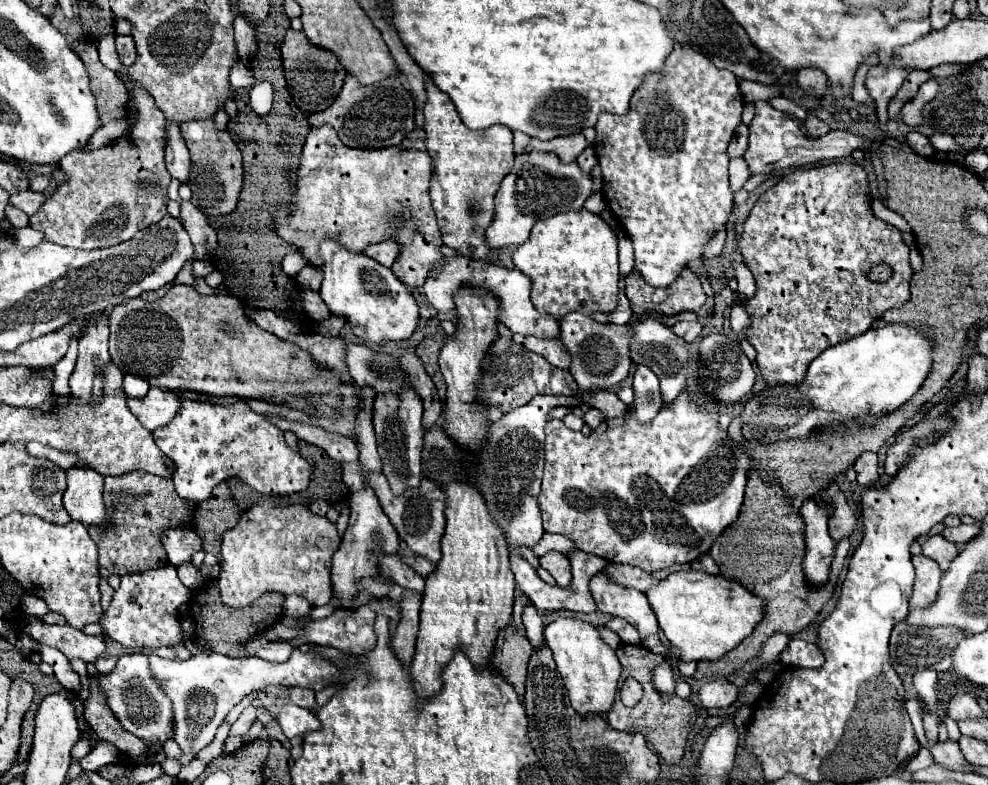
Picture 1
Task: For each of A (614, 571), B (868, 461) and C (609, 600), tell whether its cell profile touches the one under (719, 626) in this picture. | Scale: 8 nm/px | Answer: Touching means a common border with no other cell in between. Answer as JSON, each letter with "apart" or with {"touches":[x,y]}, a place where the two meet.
{"A":{"touches":[652,586]},"B":"apart","C":{"touches":[652,610]}}

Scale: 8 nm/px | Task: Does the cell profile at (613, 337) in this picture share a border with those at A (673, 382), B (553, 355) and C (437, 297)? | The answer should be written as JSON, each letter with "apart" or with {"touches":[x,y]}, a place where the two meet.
{"A":{"touches":[627,343]},"B":{"touches":[568,351]},"C":{"touches":[559,328]}}

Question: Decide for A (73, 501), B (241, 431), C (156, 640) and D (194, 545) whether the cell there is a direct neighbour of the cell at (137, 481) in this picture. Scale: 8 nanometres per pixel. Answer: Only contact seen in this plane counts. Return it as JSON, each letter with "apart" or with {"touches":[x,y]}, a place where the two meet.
{"A":{"touches":[104,507]},"B":{"touches":[175,491]},"C":{"touches":[144,571]},"D":{"touches":[161,541]}}

